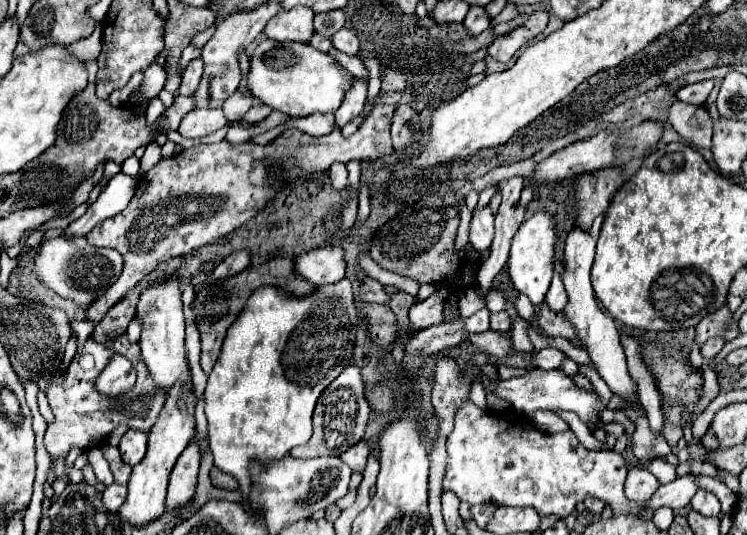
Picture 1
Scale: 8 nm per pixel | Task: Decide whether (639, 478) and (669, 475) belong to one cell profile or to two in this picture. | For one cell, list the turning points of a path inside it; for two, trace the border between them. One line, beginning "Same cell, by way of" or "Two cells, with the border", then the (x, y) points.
Two cells, with the border (629, 470), (634, 468), (646, 469), (653, 473), (662, 484)

